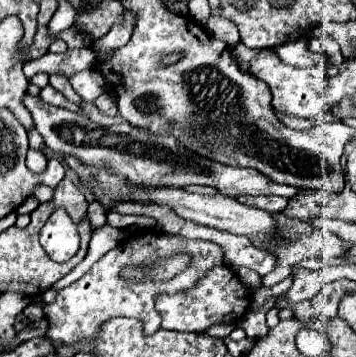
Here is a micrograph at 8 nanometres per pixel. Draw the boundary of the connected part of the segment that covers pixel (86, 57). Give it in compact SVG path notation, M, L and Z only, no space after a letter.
M74 48L66 50L64 54L44 54L42 58L36 58L34 62L24 64L24 74L28 78L46 72L46 74L62 74L62 76L72 76L80 70L92 68L96 64L96 54L90 48Z

